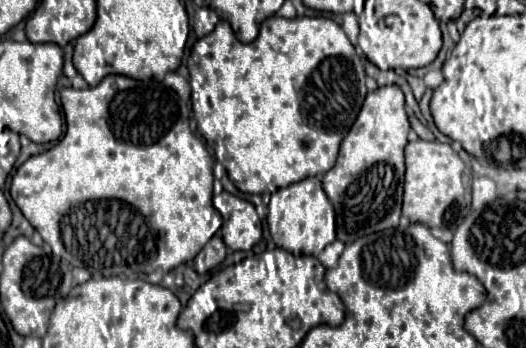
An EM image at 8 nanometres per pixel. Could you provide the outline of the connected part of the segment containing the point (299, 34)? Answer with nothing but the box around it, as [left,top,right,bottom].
[188,16,366,194]

